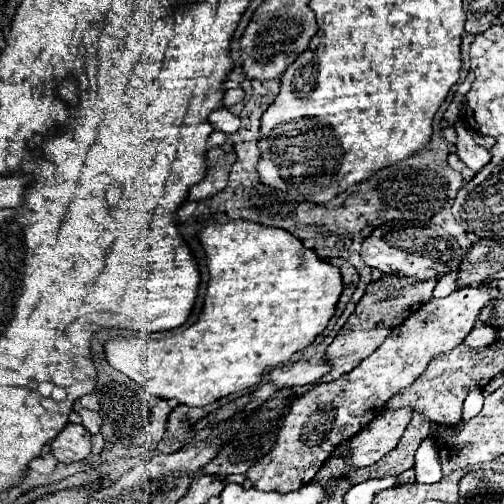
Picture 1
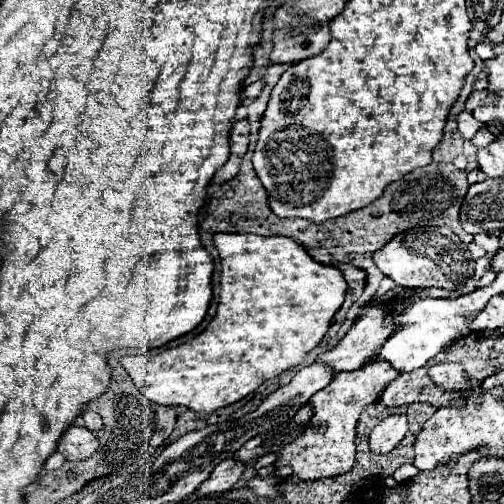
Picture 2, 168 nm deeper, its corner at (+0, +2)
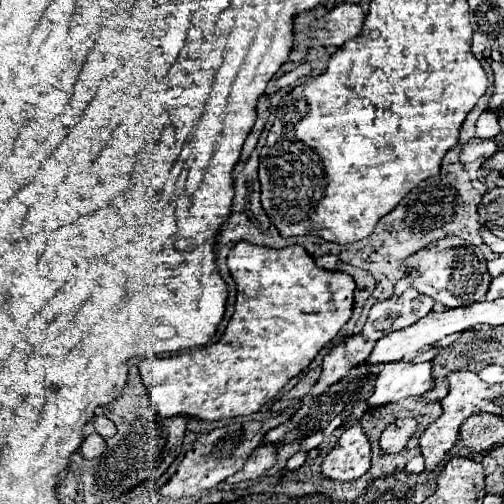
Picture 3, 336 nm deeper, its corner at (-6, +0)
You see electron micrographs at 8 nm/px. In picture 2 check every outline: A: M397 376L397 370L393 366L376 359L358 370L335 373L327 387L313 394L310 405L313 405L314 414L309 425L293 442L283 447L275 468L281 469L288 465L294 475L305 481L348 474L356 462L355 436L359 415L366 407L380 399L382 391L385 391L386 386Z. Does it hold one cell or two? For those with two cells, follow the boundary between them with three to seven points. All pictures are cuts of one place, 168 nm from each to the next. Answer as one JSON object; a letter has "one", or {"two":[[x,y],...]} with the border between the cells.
{"A":"one"}

